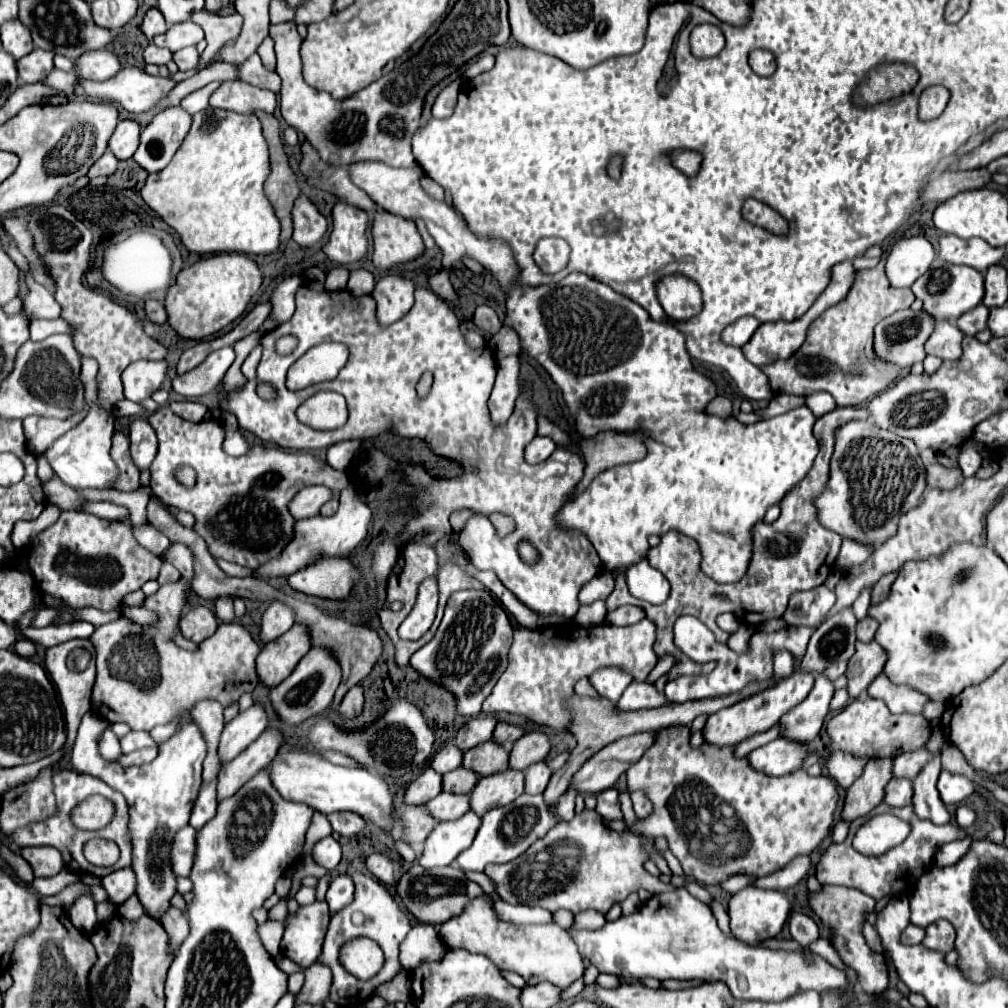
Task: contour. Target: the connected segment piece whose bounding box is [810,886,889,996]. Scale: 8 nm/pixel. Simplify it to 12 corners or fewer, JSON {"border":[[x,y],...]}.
{"border":[[822,886],[810,906],[834,930],[834,948],[871,996],[889,987],[883,954],[862,934],[876,900]]}

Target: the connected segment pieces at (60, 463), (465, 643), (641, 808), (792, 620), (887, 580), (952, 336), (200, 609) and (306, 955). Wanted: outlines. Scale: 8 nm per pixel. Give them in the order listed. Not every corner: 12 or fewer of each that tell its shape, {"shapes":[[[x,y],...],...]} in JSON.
{"shapes":[[[82,360],[88,416],[48,450],[60,480],[112,490],[114,416],[98,402],[98,362]],[[488,590],[450,596],[410,664],[480,714],[512,626]],[[644,790],[632,792],[638,818],[650,814],[652,802]],[[824,584],[790,598],[788,626],[816,628],[836,594]],[[898,572],[884,574],[872,590],[872,602],[886,598]],[[936,322],[924,344],[942,360],[962,356],[964,334],[954,322]],[[196,606],[180,618],[186,640],[200,644],[218,628],[212,610]],[[326,902],[286,920],[282,954],[302,968],[322,954]]]}

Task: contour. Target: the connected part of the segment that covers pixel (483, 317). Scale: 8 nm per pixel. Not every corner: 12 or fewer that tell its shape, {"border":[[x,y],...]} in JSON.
{"border":[[477,307],[472,321],[492,336],[502,327],[497,313]]}

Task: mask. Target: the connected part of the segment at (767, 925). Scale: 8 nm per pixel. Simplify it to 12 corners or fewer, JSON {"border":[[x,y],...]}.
{"border":[[748,886],[728,904],[732,934],[778,936],[790,914],[780,890]]}

